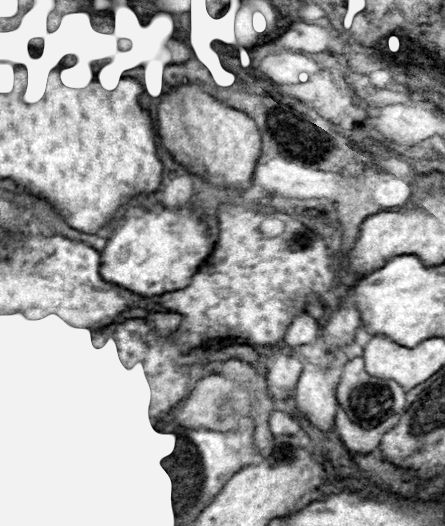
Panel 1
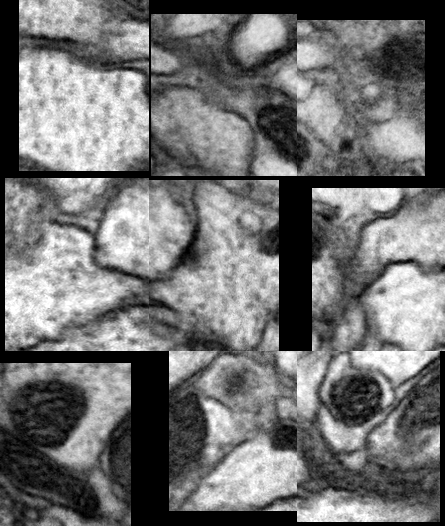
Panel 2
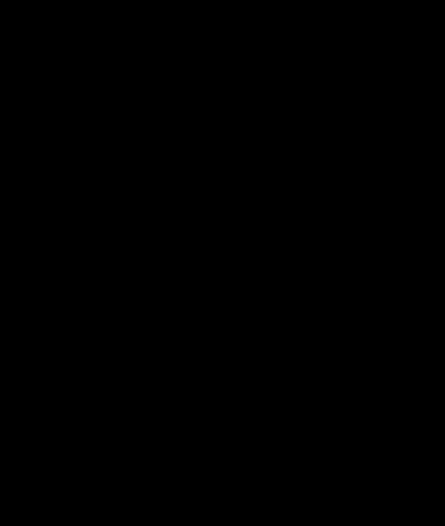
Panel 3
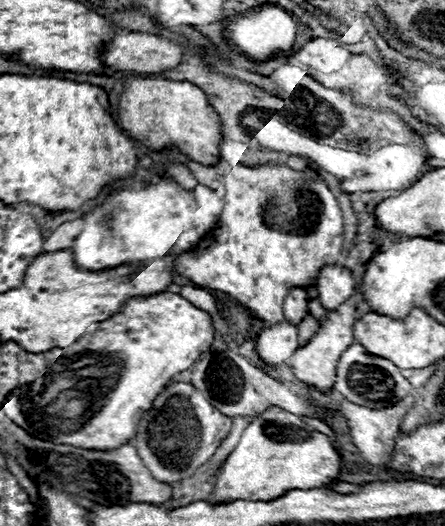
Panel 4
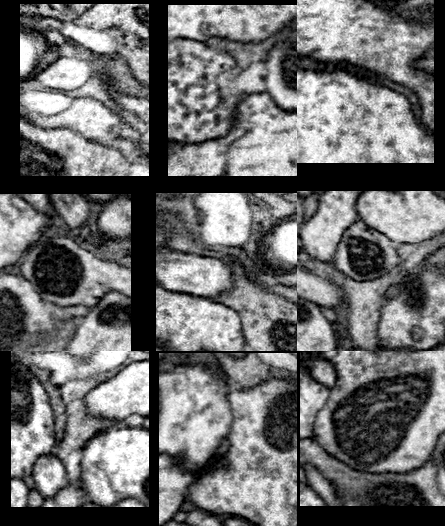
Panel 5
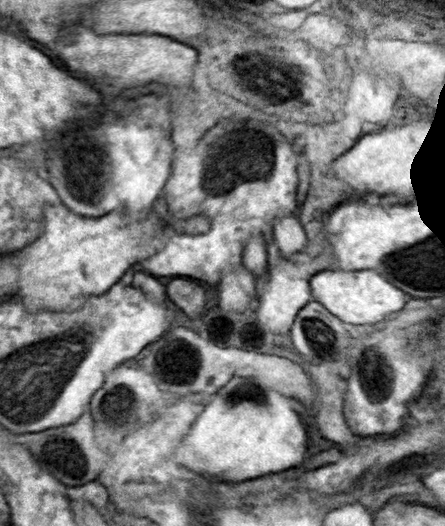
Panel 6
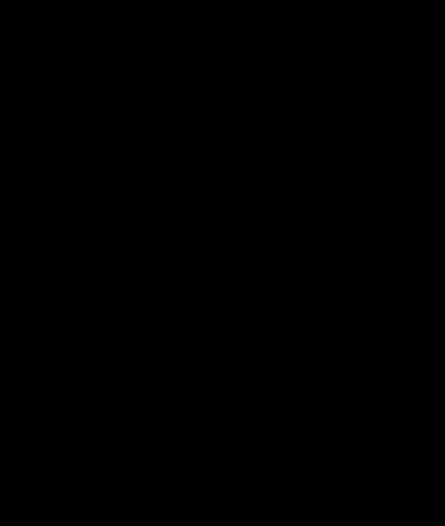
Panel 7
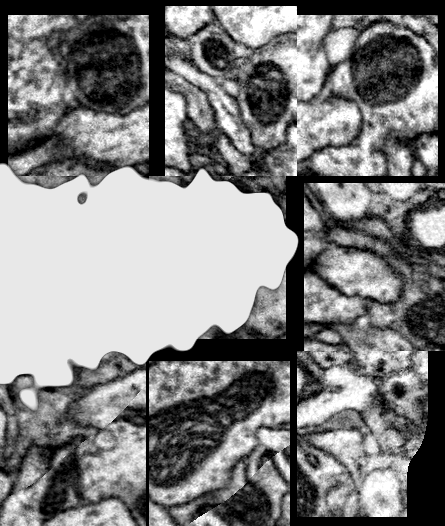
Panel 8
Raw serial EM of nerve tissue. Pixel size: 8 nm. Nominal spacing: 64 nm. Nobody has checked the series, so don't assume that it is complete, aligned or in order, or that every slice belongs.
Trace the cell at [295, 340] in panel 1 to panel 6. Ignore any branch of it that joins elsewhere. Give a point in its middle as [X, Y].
[255, 261]

